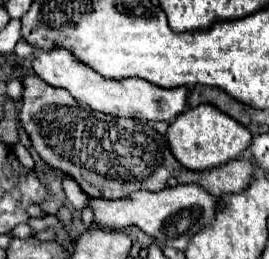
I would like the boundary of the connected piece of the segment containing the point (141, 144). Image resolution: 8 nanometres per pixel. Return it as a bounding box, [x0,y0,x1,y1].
[19,74,253,198]

